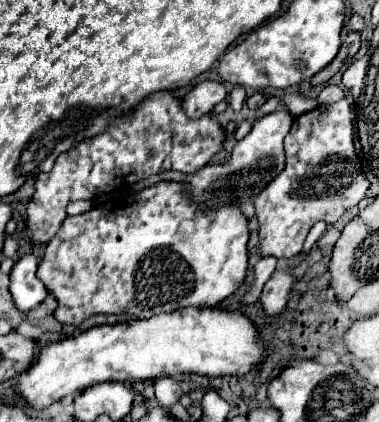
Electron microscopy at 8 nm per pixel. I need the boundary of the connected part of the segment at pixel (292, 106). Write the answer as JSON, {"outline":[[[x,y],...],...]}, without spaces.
{"outline":[[[286,95],[284,97],[284,103],[288,107],[288,111],[294,115],[294,117],[300,117],[302,113],[308,113],[310,109],[314,109],[318,103],[316,99],[304,99],[300,95]]]}

